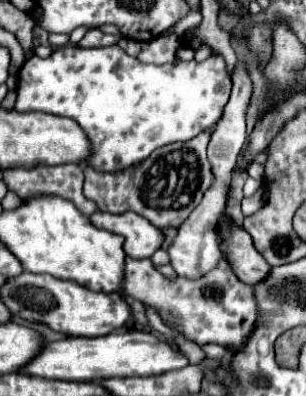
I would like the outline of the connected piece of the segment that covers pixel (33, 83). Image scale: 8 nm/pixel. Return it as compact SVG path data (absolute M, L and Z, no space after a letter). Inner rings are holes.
M78 45L54 49L50 57L40 59L32 55L28 63L22 65L18 73L18 97L16 109L38 109L52 115L62 115L74 119L86 137L90 139L92 155L80 161L82 167L92 167L104 173L116 173L128 169L158 147L176 141L188 141L206 127L214 127L224 111L224 105L230 97L232 81L226 73L222 55L208 57L204 63L196 61L178 61L176 65L150 65L140 63L136 57L130 57L120 45L84 49Z

